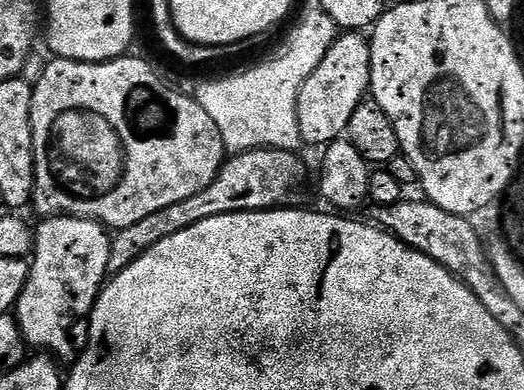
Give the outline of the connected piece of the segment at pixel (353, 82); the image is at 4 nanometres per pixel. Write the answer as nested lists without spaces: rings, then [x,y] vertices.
[[[343,32],[325,52],[325,60],[317,64],[317,72],[305,80],[297,100],[299,137],[311,146],[326,147],[328,142],[338,142],[353,120],[353,112],[368,97],[371,88],[371,44],[362,33]]]

